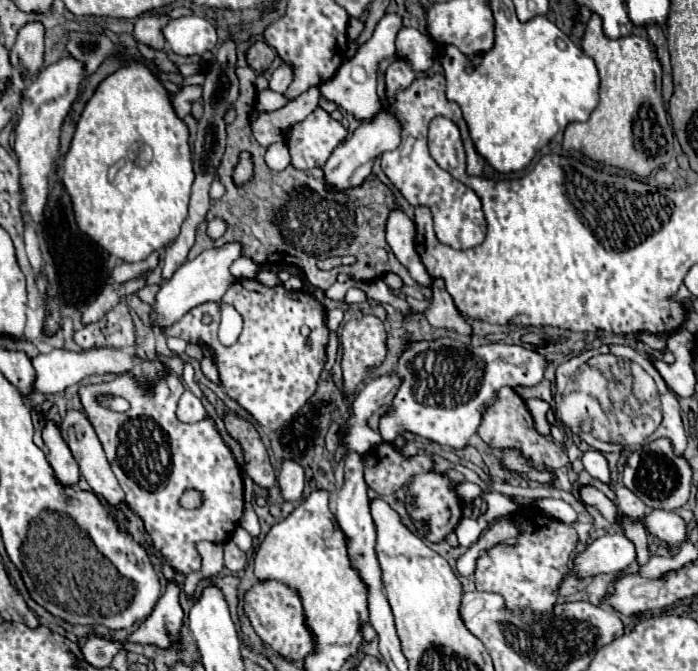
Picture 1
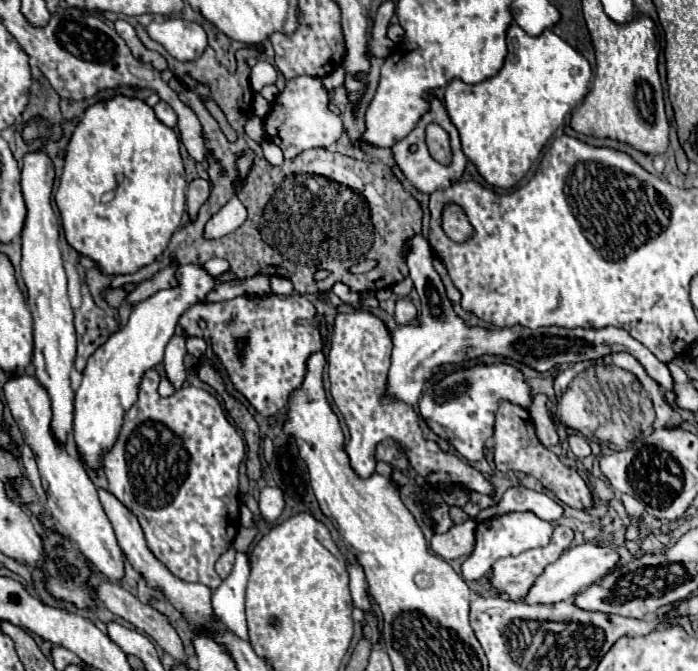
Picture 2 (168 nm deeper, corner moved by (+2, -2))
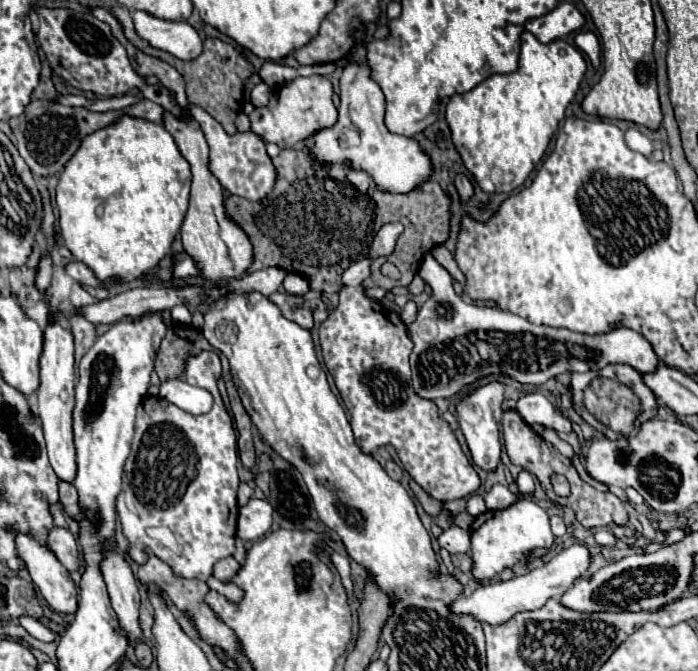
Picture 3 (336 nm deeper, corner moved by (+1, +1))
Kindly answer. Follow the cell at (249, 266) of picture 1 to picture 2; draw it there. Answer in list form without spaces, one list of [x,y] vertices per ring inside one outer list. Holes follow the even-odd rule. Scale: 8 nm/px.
[[[212,259],[212,261],[206,261],[206,263],[202,265],[202,269],[204,269],[206,273],[210,273],[212,277],[218,277],[218,275],[222,275],[222,273],[228,271],[228,263],[226,263],[224,259]]]

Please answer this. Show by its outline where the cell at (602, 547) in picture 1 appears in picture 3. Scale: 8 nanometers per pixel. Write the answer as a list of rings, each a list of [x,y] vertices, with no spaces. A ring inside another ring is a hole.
[[[573,544],[565,550],[561,550],[555,558],[551,558],[547,564],[541,568],[535,568],[519,578],[511,578],[505,582],[491,582],[481,586],[479,590],[473,592],[469,598],[459,598],[451,604],[451,610],[457,614],[473,614],[481,622],[489,624],[501,624],[507,622],[513,614],[523,612],[523,610],[537,610],[541,608],[549,598],[561,598],[589,568],[591,564],[591,554],[585,544]]]

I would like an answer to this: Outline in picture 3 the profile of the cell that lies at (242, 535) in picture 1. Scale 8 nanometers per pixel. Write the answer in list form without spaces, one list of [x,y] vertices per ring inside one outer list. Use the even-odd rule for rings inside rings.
[[[209,578],[207,584],[209,584],[211,590],[223,594],[229,602],[239,604],[239,602],[243,600],[243,594],[245,594],[245,592],[243,592],[243,588],[239,588],[235,582],[221,582],[221,580],[217,580],[217,578]]]

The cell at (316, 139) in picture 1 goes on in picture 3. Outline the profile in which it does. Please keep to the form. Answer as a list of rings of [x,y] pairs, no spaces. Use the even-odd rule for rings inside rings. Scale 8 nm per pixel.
[[[299,76],[281,88],[273,88],[271,100],[265,108],[255,108],[251,118],[251,130],[263,138],[263,142],[273,142],[279,148],[291,148],[297,142],[311,138],[323,128],[331,128],[337,122],[337,108],[333,106],[333,86],[325,76]]]

